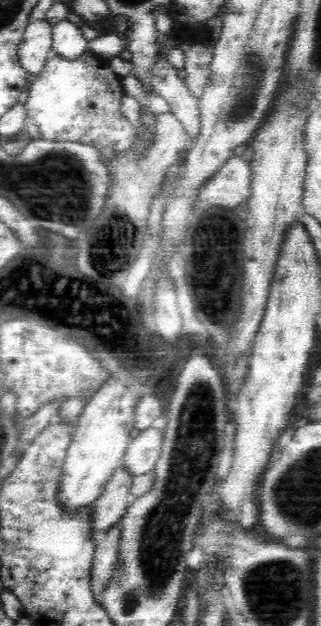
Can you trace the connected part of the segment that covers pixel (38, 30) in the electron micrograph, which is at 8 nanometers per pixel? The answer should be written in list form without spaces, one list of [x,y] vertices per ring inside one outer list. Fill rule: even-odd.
[[[30,19],[28,27],[24,31],[22,45],[18,49],[18,59],[20,59],[20,65],[30,75],[42,73],[46,63],[54,57],[52,29],[54,29],[54,25],[50,25],[46,19],[42,19],[42,21]]]

